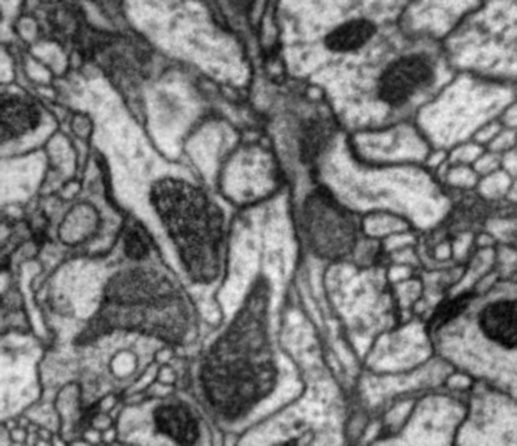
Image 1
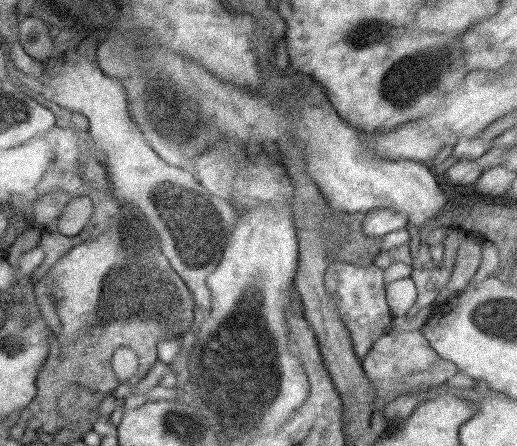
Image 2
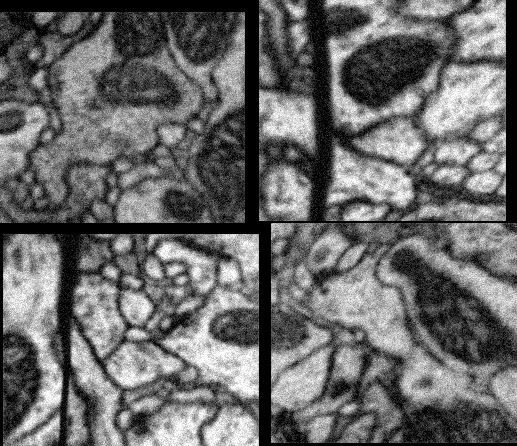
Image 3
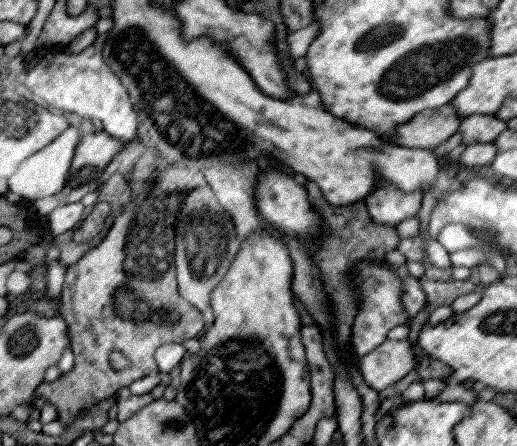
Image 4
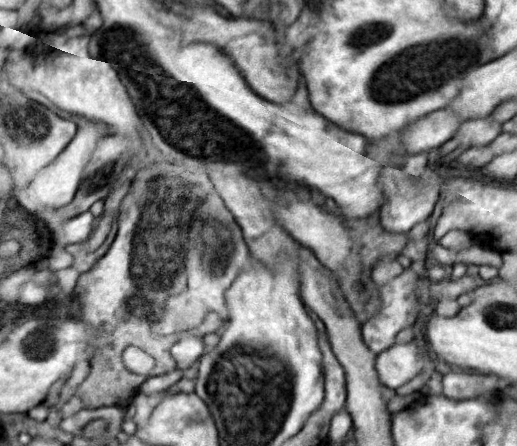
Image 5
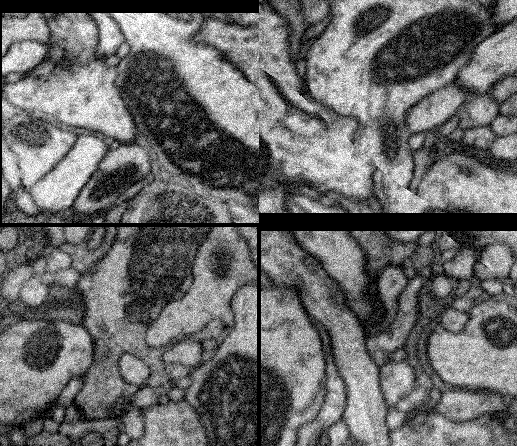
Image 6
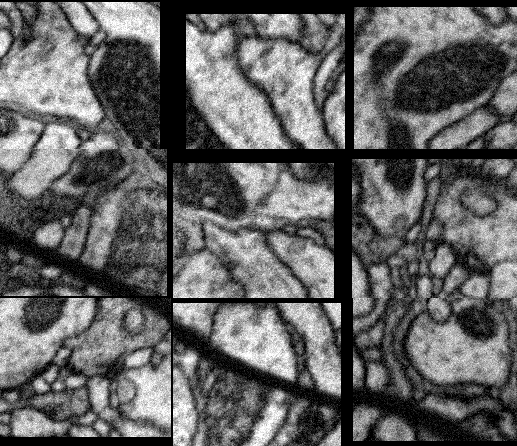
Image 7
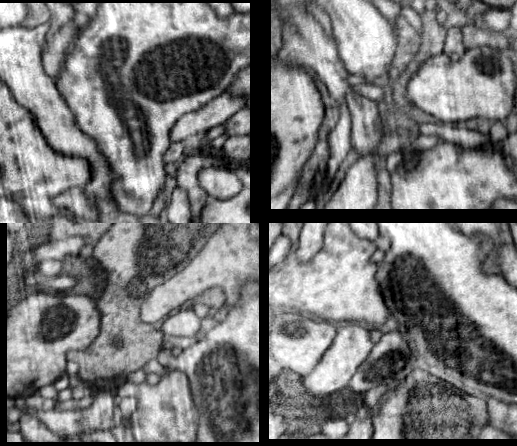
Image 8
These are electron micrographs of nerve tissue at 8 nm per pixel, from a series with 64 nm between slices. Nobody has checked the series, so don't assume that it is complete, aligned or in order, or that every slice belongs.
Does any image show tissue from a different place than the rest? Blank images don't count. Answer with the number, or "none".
none

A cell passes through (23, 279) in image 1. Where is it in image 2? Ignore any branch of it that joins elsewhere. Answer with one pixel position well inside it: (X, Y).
(36, 256)

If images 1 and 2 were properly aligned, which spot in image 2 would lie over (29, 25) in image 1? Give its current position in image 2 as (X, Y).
(24, 23)

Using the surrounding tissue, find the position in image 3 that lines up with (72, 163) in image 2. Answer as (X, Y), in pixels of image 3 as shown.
(345, 383)

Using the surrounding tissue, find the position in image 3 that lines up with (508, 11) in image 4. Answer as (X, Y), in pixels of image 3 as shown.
(484, 11)

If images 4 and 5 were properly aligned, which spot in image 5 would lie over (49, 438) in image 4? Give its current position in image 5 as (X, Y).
(66, 436)

